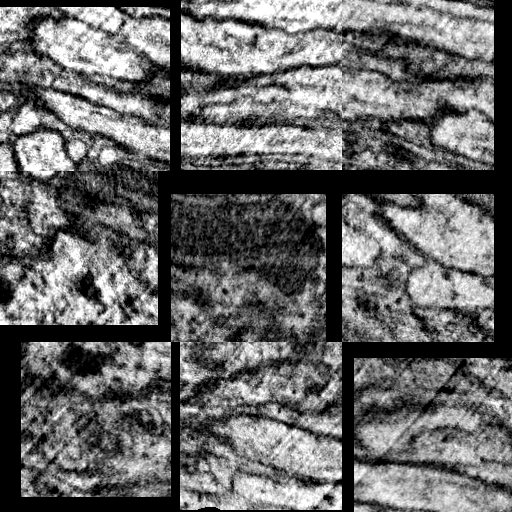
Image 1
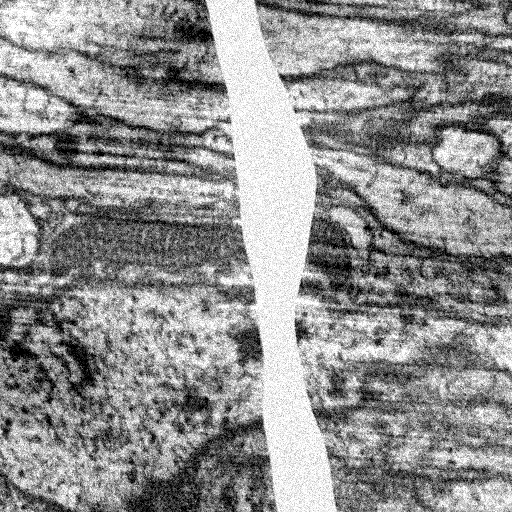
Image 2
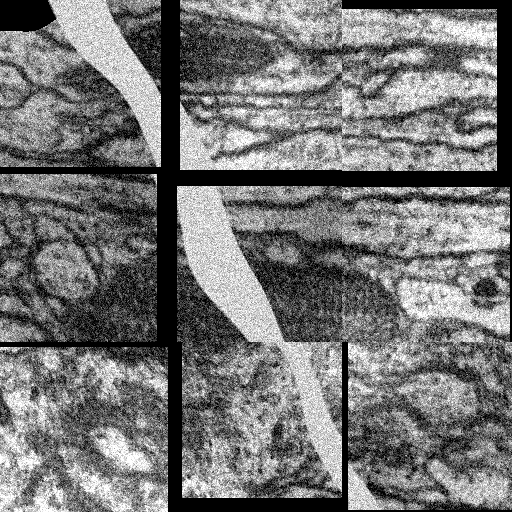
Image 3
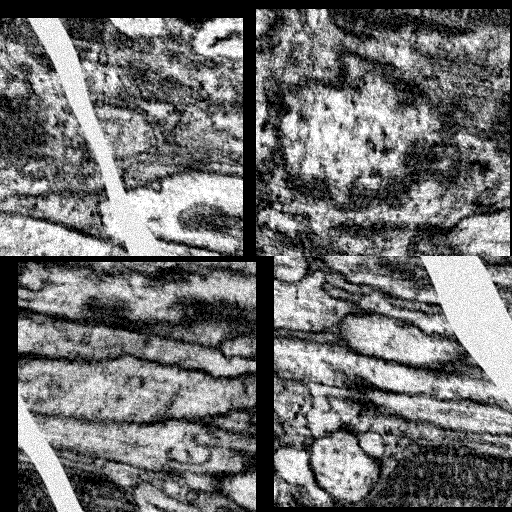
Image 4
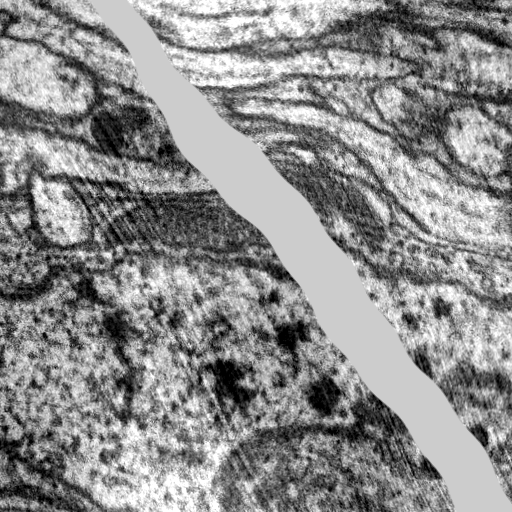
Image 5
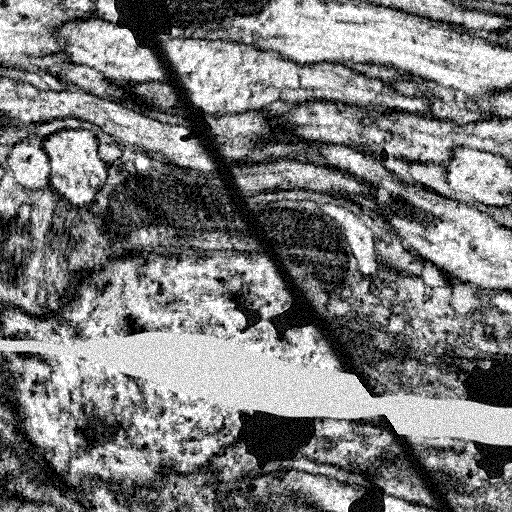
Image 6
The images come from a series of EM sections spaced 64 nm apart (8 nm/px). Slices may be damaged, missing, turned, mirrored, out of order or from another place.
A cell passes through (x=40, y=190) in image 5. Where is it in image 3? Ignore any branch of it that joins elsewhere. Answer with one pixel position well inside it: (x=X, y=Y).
(x=63, y=267)

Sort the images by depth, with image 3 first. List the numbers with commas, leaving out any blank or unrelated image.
3, 4, 1, 6, 2, 5

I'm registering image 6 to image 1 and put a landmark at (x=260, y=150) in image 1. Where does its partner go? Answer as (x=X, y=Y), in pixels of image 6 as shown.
(x=266, y=191)

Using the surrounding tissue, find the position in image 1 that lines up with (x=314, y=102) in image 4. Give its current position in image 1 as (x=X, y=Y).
(x=32, y=282)

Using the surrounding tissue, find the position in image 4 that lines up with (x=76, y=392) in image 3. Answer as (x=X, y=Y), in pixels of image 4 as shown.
(x=304, y=80)

